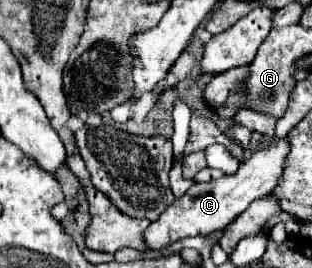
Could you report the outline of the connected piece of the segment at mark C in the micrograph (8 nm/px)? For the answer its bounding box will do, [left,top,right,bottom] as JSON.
[143,140,289,250]

